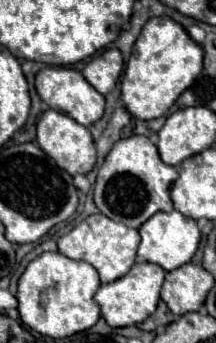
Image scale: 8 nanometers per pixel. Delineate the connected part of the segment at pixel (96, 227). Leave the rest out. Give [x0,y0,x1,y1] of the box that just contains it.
[58,214,140,284]

